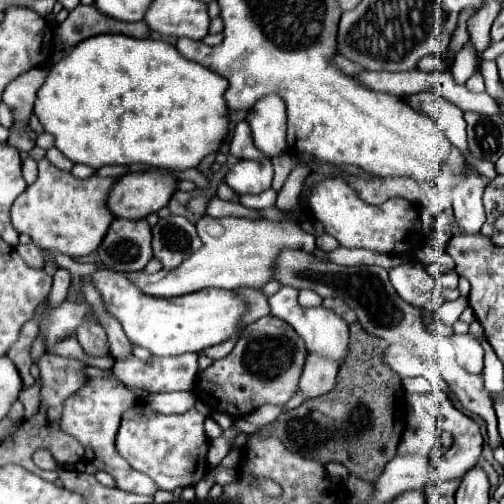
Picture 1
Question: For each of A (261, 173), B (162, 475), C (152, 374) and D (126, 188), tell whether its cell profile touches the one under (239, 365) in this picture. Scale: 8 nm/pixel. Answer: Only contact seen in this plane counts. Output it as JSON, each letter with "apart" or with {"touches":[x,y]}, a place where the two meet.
{"A":"apart","B":{"touches":[205,405]},"C":{"touches":[195,380]},"D":"apart"}

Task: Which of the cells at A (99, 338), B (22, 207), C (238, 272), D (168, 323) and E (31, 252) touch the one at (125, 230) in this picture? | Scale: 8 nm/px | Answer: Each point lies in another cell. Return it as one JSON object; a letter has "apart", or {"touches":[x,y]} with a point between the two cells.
{"A":"apart","B":{"touches":[105,234]},"C":{"touches":[134,271]},"D":{"touches":[113,269]},"E":"apart"}

